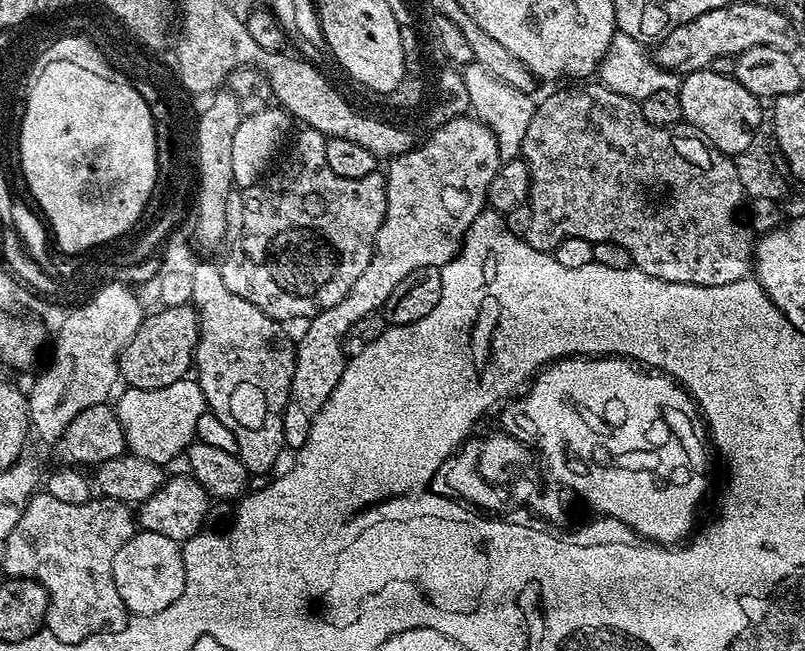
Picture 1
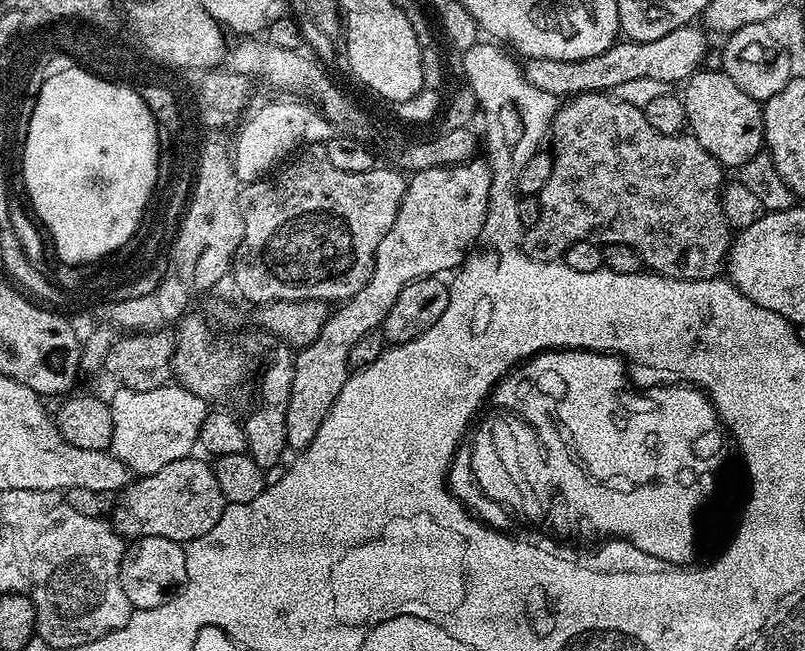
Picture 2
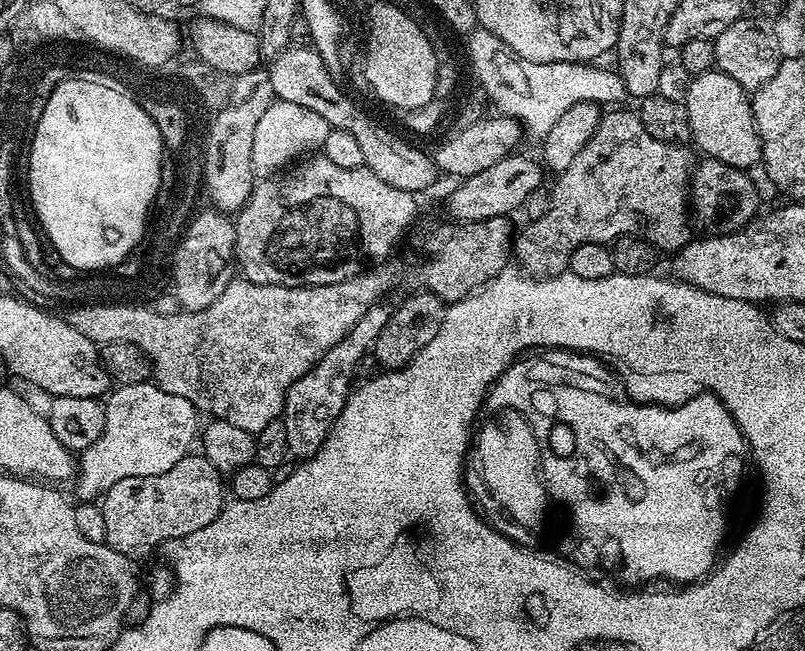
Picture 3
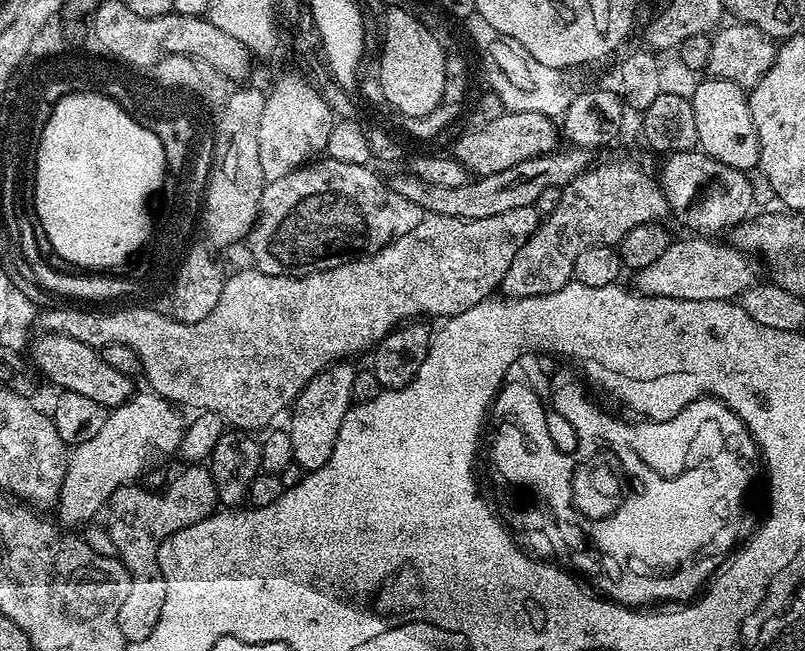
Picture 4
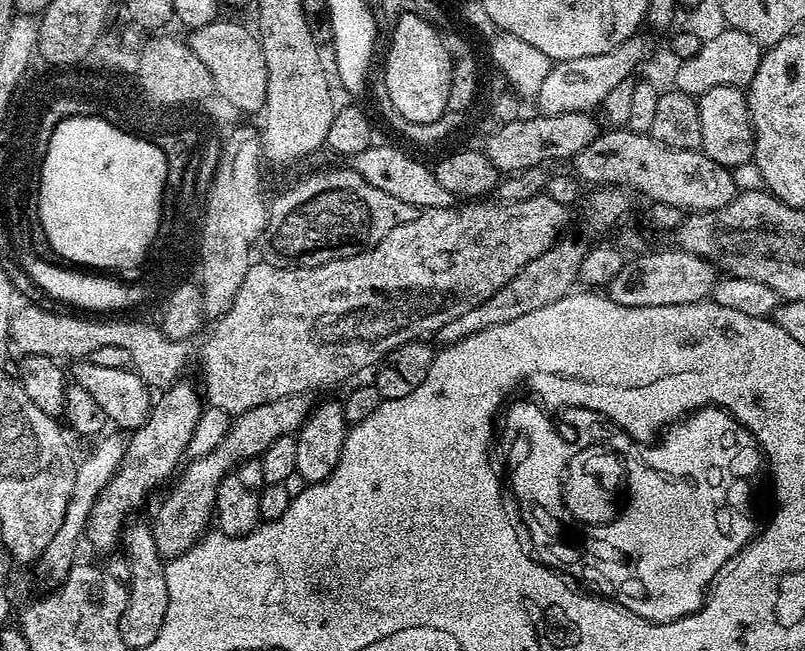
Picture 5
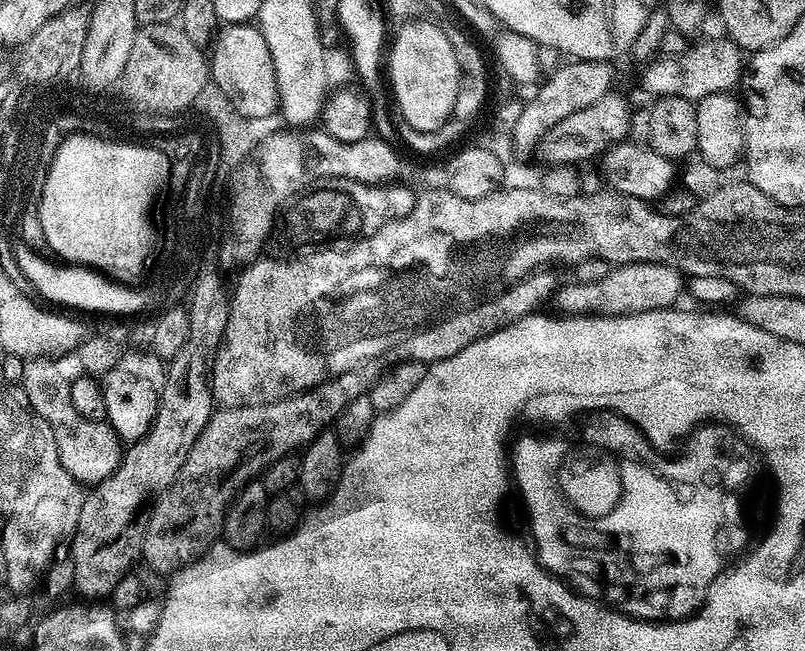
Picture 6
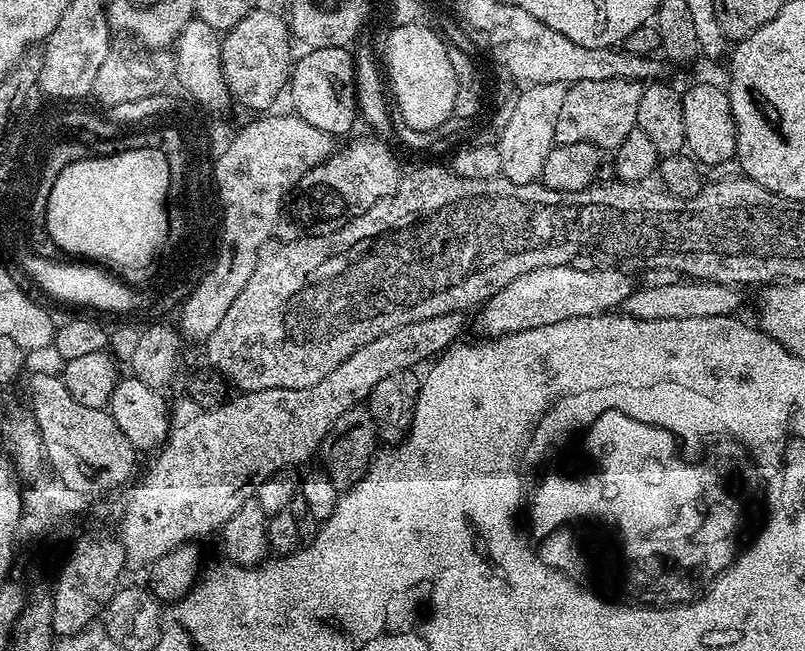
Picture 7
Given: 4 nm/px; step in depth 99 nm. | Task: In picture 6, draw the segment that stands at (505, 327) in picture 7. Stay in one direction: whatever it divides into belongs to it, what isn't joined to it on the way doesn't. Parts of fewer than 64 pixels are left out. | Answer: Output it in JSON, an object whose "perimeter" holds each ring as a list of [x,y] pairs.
{"perimeter":[[[634,262],[609,267],[606,278],[598,278],[598,282],[569,282],[565,288],[557,287],[554,301],[561,313],[570,316],[629,316],[673,307],[685,288],[685,277],[677,268],[654,262]]]}

